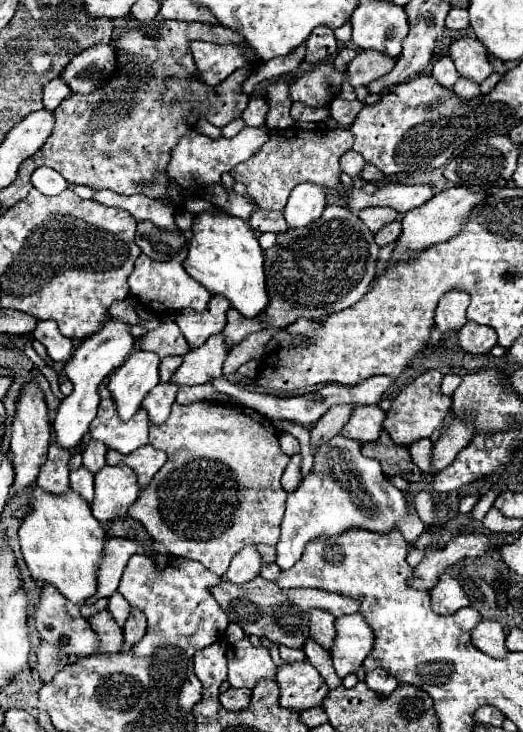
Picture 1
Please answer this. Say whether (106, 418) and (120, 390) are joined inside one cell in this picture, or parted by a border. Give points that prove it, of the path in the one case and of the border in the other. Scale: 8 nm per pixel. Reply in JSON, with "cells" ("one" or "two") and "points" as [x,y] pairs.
{"cells":"two","points":[[110,398],[113,398],[113,401],[116,403],[117,413],[123,421],[132,419],[135,413],[138,413],[139,409],[142,408]]}

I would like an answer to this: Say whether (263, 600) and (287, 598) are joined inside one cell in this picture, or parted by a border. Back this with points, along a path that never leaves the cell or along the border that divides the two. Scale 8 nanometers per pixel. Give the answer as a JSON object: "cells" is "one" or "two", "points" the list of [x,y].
{"cells":"one","points":[[275,601]]}

